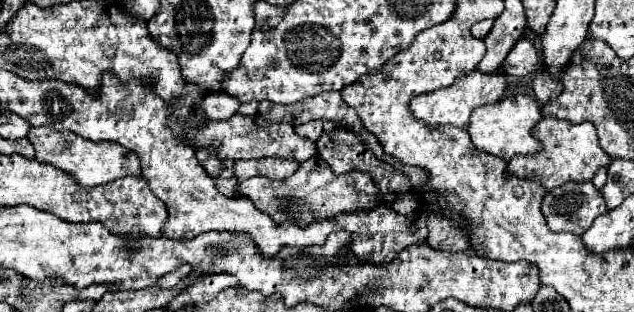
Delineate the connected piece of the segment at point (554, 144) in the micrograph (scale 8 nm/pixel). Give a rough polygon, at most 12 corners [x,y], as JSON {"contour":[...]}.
{"contour":[[542,115],[544,145],[516,155],[506,171],[548,191],[590,181],[612,161],[592,123]]}

